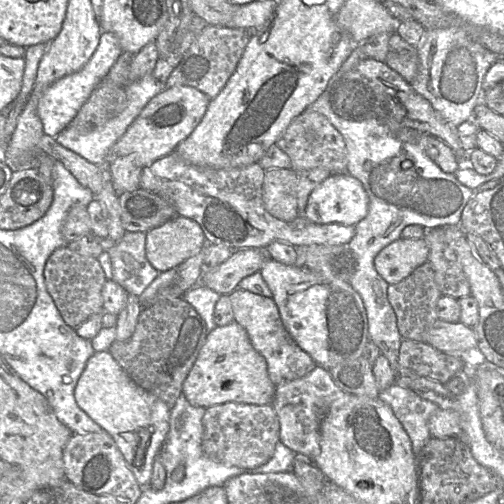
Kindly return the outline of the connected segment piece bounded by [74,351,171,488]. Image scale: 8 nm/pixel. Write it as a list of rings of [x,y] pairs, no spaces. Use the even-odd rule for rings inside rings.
[[[109,351],[95,352],[89,358],[74,396],[77,405],[113,438],[141,488],[150,486],[154,459],[169,432],[171,408],[138,386]]]

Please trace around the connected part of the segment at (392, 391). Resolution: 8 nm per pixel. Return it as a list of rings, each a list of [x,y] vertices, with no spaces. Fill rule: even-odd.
[[[393,384],[378,397],[390,406],[394,415],[407,432],[416,457],[432,436],[428,428],[429,418],[440,409],[435,403],[422,398],[417,392]]]

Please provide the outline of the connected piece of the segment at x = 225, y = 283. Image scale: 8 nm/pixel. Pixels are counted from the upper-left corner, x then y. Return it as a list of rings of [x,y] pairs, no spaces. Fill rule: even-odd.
[[[243,248],[201,277],[200,284],[221,295],[231,294],[247,276],[260,271],[267,255],[262,249]]]

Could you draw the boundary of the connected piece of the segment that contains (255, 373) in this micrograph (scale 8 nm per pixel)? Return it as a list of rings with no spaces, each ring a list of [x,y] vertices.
[[[237,322],[216,326],[206,337],[183,385],[182,394],[196,407],[226,402],[271,404],[276,386],[270,380],[265,358],[253,347],[246,330]]]

